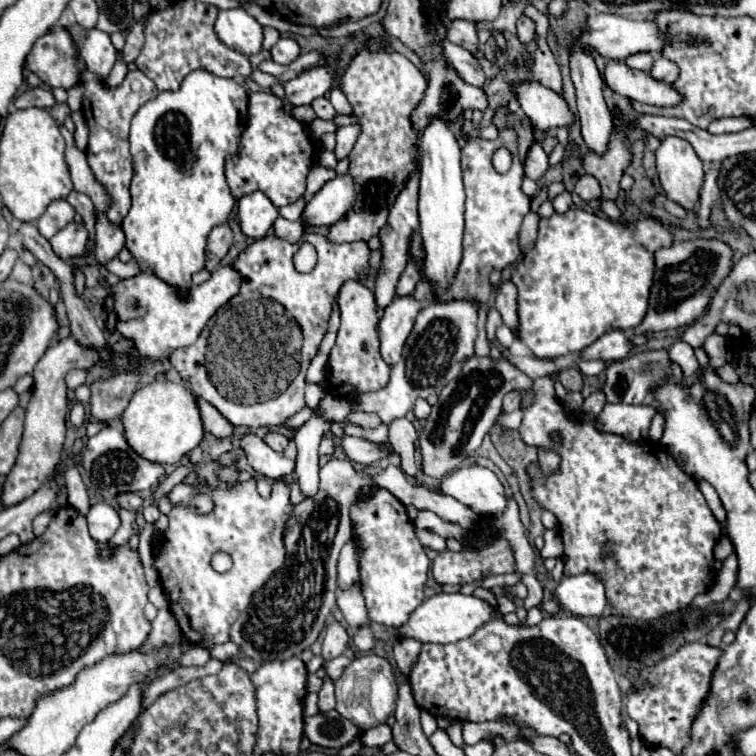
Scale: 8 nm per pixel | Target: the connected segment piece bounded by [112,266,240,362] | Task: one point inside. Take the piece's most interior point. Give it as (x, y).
(149, 313)

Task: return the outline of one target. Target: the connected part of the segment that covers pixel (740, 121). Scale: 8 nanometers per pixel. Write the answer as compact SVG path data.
M720 118L708 126L708 132L710 134L728 134L728 132L742 132L750 126L752 126L752 120L748 118Z

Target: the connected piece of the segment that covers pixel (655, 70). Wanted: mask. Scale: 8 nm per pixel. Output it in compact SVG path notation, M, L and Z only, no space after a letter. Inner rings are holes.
M656 56L654 66L650 68L648 74L650 74L654 80L660 80L660 82L672 84L672 82L676 80L676 76L678 76L678 66L676 66L674 62L662 58L662 56Z

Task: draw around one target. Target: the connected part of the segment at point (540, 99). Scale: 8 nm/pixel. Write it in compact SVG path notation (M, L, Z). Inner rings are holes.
M538 82L516 84L514 92L518 94L520 108L532 120L536 130L554 130L554 128L570 128L576 122L574 112L568 108L562 94L544 88Z

